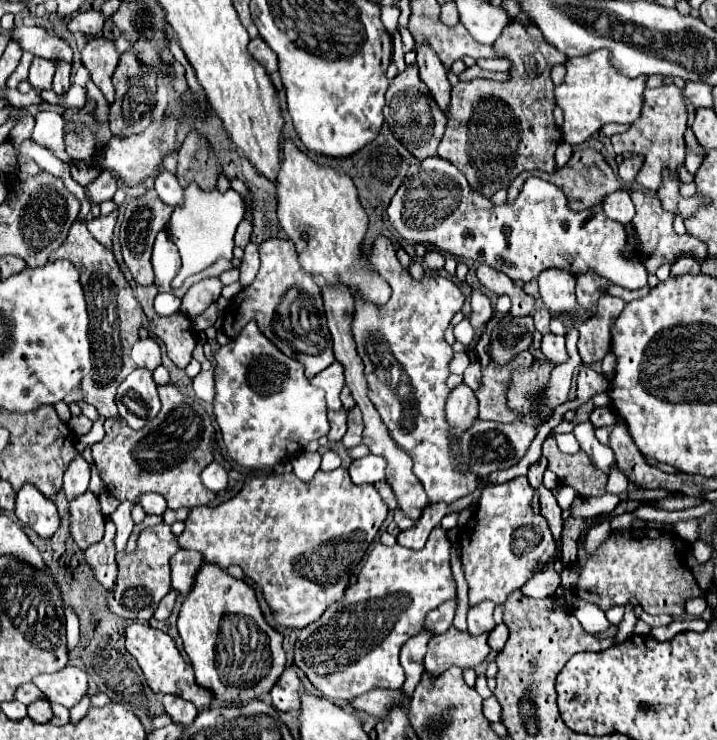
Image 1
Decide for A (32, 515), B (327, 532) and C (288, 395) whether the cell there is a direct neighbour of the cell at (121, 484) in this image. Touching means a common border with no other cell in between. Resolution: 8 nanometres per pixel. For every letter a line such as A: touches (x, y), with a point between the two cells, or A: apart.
A: apart
B: touches (202, 505)
C: touches (216, 428)

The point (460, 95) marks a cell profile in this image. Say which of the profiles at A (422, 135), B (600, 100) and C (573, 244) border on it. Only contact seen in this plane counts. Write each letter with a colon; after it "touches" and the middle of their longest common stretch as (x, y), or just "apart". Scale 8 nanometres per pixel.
A: touches (443, 133)
B: touches (553, 96)
C: touches (464, 176)

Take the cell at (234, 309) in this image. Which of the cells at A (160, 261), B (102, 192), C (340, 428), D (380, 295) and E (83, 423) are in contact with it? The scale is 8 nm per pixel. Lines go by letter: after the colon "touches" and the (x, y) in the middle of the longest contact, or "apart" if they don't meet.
A: apart
B: apart
C: apart
D: touches (298, 258)
E: apart

